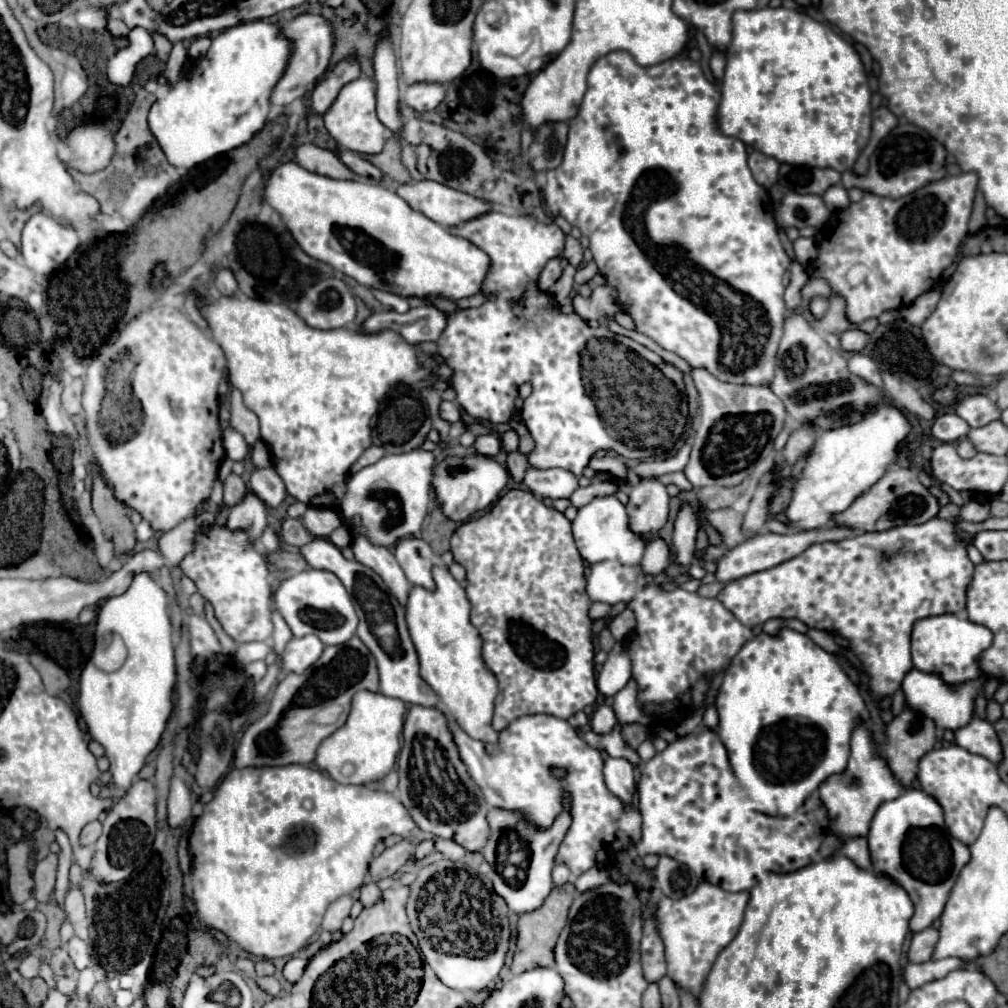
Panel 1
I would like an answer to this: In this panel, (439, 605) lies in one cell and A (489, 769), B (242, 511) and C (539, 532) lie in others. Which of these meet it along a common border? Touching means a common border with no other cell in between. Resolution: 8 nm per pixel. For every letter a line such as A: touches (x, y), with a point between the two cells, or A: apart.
A: touches (468, 734)
B: apart
C: touches (483, 658)

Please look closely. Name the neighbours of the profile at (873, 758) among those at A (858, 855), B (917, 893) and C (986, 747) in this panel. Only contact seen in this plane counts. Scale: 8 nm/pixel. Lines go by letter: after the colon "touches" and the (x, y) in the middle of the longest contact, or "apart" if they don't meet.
A: touches (853, 836)
B: touches (878, 807)
C: apart

